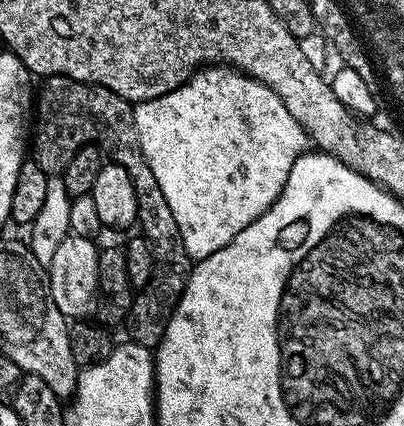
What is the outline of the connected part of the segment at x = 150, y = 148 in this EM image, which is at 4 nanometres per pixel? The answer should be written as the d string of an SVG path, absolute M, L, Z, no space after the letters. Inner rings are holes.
M208 67L203 70L203 73L197 71L182 87L153 101L141 101L135 106L135 110L138 139L142 143L142 151L150 163L150 171L154 171L154 179L158 179L158 187L162 187L162 195L166 195L166 203L170 203L170 211L174 211L174 219L180 224L182 231L182 243L186 247L188 256L193 259L214 255L214 251L226 247L230 239L238 235L238 231L250 227L254 219L261 217L282 195L294 163L304 156L310 145L304 128L294 119L294 115L290 115L290 111L286 111L286 103L282 103L282 99L278 99L278 95L274 95L270 87L266 87L253 77L238 75L237 70L231 67Z

